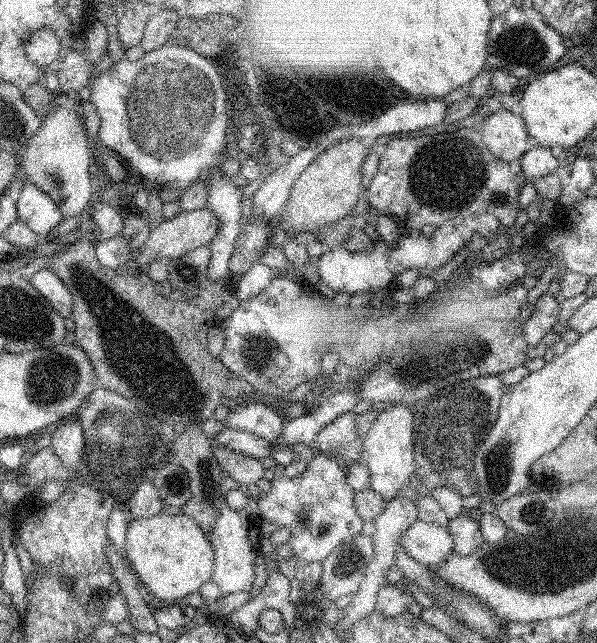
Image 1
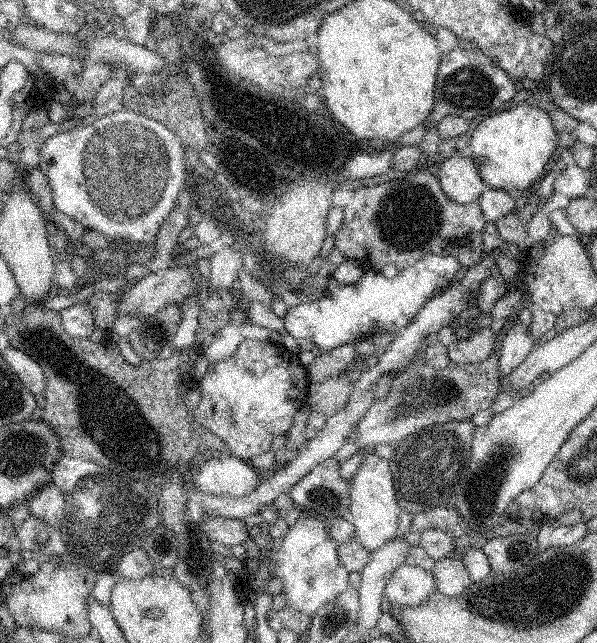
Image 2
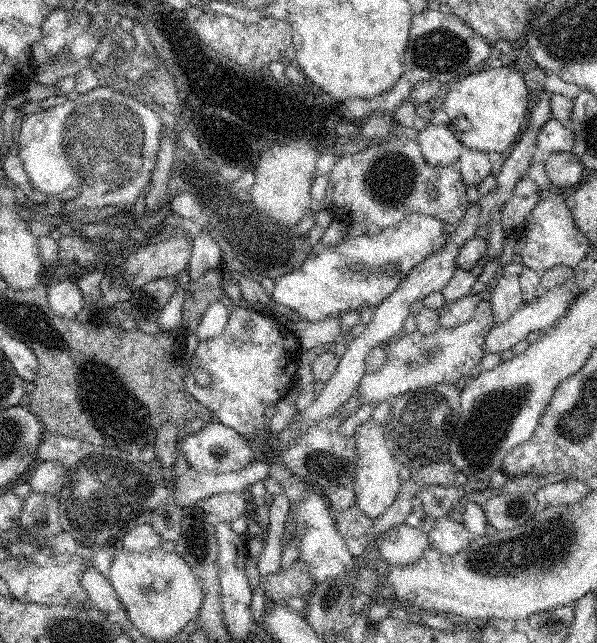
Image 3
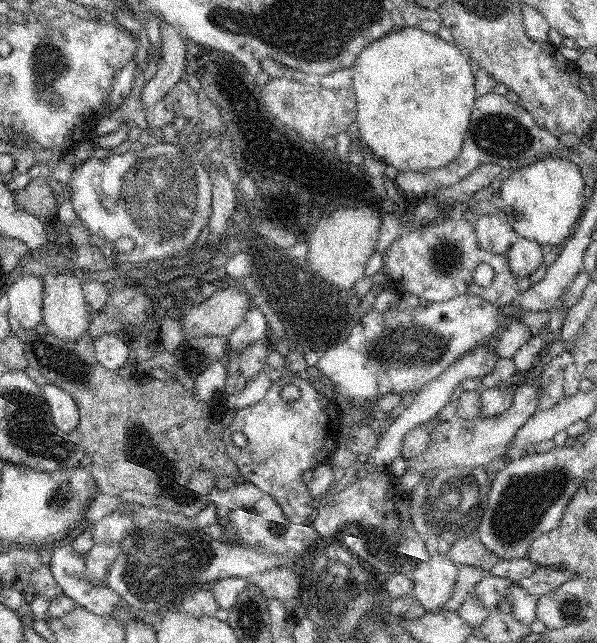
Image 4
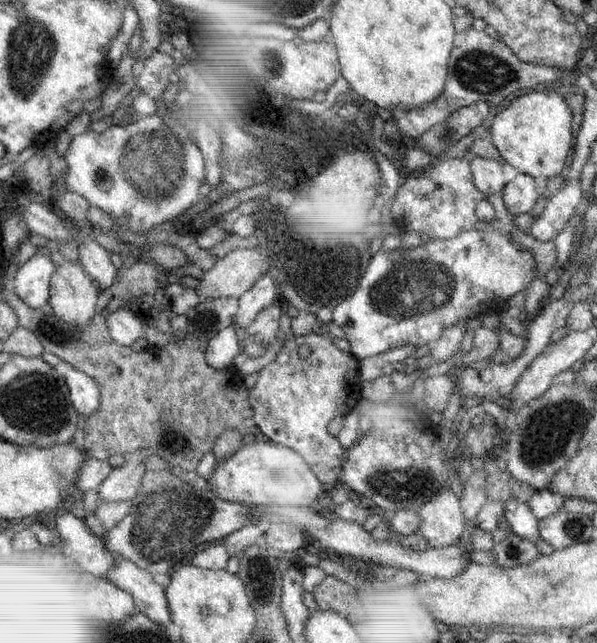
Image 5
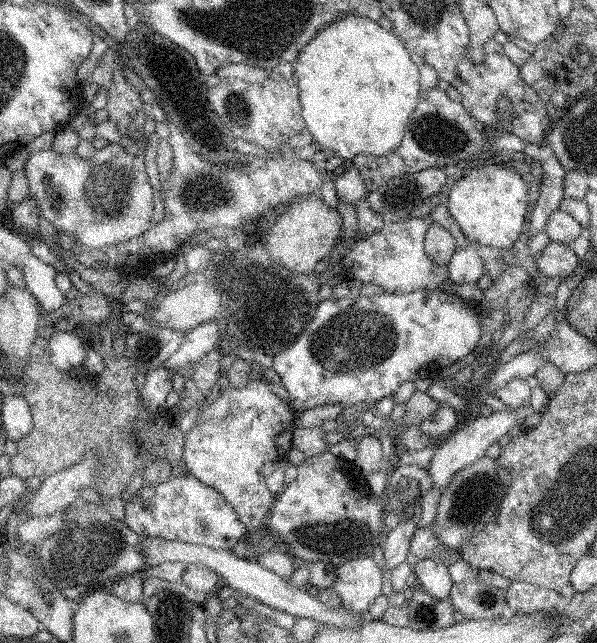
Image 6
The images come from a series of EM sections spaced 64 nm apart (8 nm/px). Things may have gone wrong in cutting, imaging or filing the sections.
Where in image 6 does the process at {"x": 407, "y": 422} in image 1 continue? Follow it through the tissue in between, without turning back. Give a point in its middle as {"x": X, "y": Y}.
{"x": 358, "y": 583}

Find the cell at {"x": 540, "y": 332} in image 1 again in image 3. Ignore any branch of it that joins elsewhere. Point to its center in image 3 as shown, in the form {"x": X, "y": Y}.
{"x": 507, "y": 298}

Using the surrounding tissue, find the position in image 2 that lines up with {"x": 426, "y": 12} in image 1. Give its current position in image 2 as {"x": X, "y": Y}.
{"x": 375, "y": 60}

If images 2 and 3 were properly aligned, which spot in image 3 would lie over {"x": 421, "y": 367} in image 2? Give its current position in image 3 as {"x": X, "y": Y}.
{"x": 409, "y": 330}

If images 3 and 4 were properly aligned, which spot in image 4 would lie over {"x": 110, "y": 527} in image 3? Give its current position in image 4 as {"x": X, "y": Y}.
{"x": 161, "y": 591}

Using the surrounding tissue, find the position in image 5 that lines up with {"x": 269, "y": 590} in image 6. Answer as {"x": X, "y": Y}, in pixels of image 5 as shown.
{"x": 357, "y": 542}

